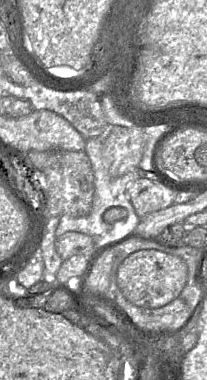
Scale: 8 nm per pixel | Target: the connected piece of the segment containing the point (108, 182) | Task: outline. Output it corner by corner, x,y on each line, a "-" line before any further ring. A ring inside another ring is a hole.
103,135
86,139
85,152
90,158
95,176
95,194
91,211
80,217
60,215
60,221
56,229
56,238
65,232
81,232
93,238
98,249
106,248
118,243
134,234
140,217
136,213
129,200
128,189
131,183
140,177
135,171
131,171
120,177
112,177
102,158

